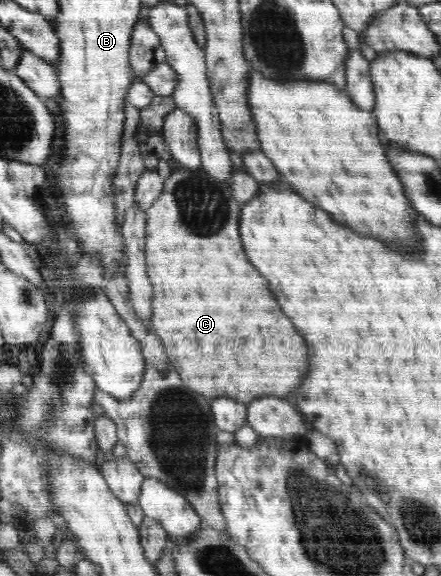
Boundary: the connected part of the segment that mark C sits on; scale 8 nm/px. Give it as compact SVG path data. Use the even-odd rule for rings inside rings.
M202 167L197 168L197 170L182 168L177 172L173 172L165 180L159 198L152 202L149 208L146 208L147 248L145 248L145 258L147 260L146 273L149 275L149 280L151 280L151 286L153 286L153 316L150 320L152 331L163 340L167 358L171 360L175 371L183 378L183 384L187 388L193 388L195 392L207 396L207 398L227 396L227 398L237 398L239 402L249 404L257 396L279 396L279 398L283 398L289 392L293 392L297 388L297 384L301 382L301 378L307 374L309 356L307 356L305 340L295 332L291 320L285 318L285 314L281 314L281 306L277 304L275 296L271 294L267 280L263 280L263 276L247 260L247 254L243 250L241 236L239 236L240 207L241 204L235 200L229 184L210 176Z

